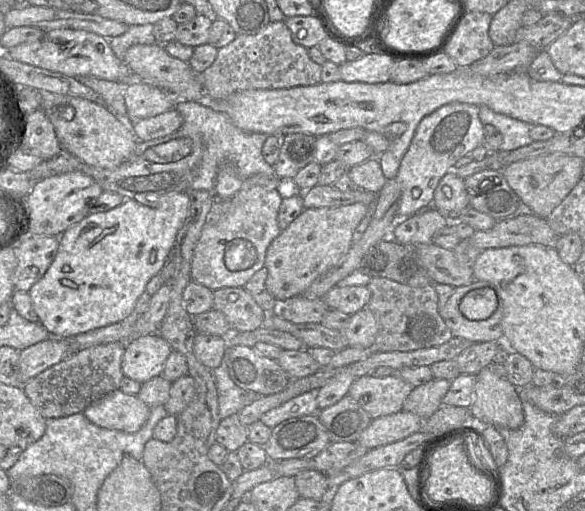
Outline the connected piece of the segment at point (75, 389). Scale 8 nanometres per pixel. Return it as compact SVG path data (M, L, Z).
M112 342L80 350L24 383L23 391L45 419L81 413L95 401L120 388L124 378L121 362L126 345Z

